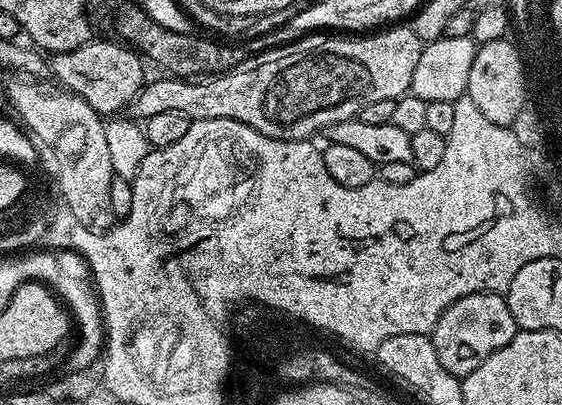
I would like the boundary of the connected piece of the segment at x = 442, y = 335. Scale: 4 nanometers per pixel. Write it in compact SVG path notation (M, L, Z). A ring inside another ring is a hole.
M471 293L446 307L430 334L434 343L434 351L438 351L438 359L448 373L463 378L482 359L494 355L498 347L506 347L510 339L518 331L514 315L510 315L507 300L498 293Z

